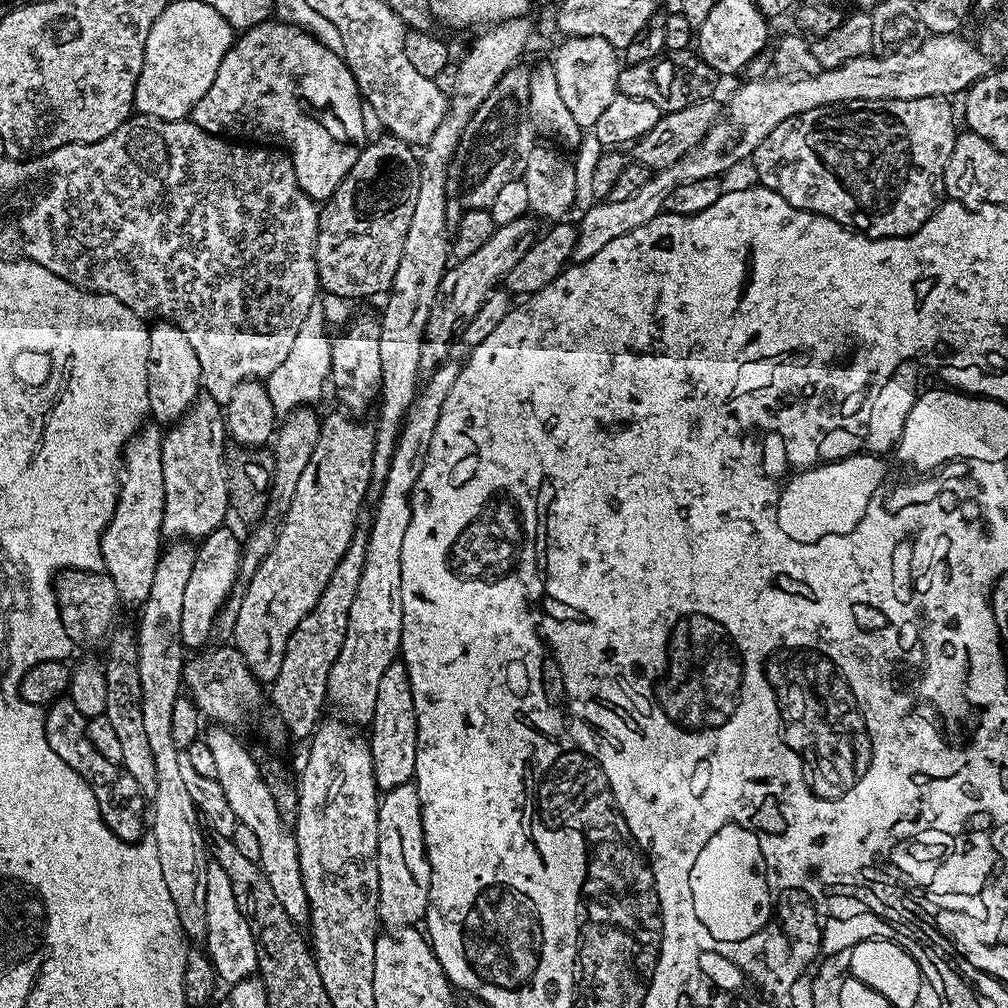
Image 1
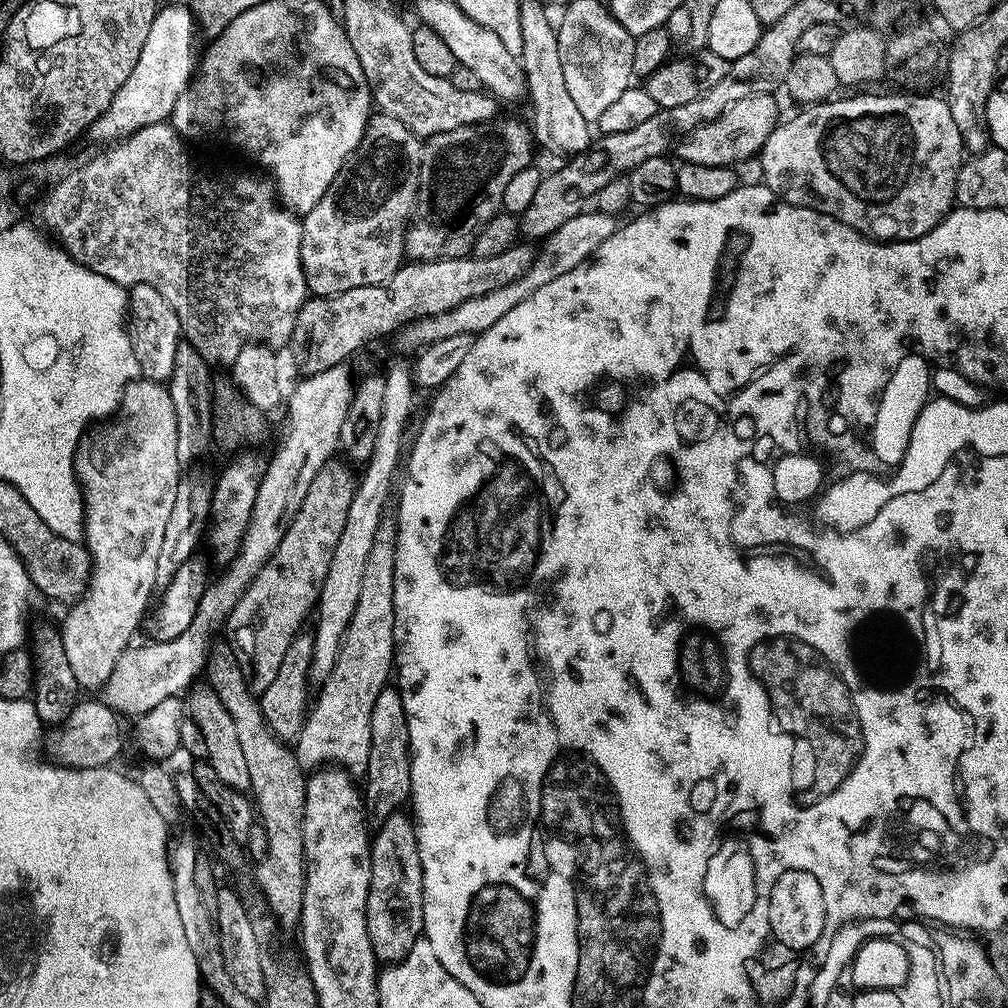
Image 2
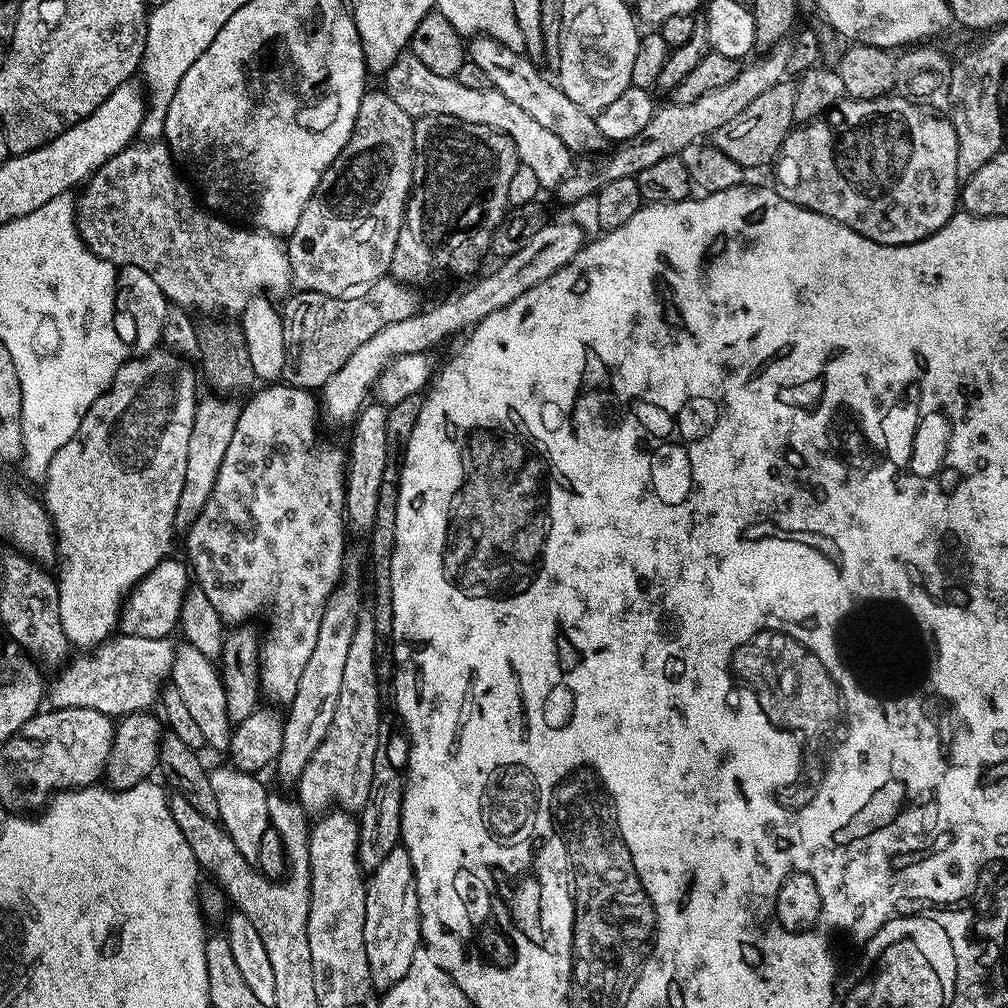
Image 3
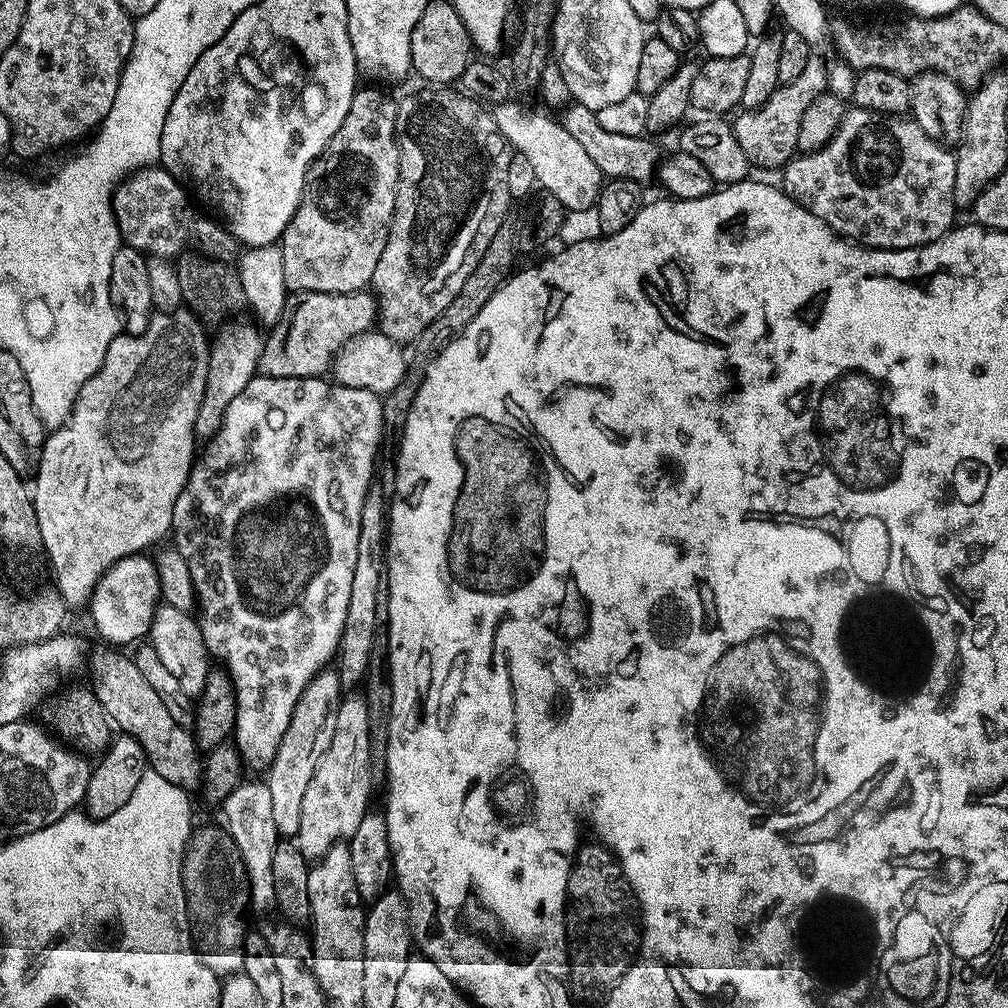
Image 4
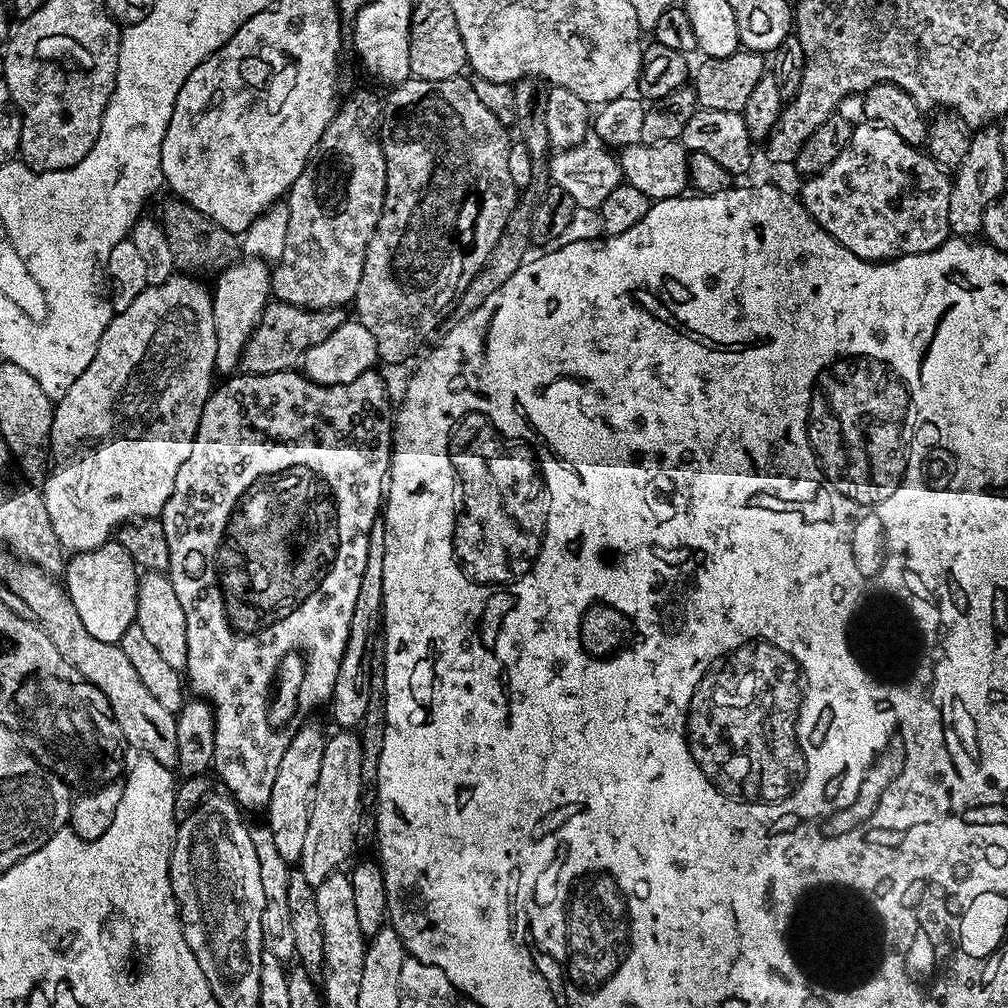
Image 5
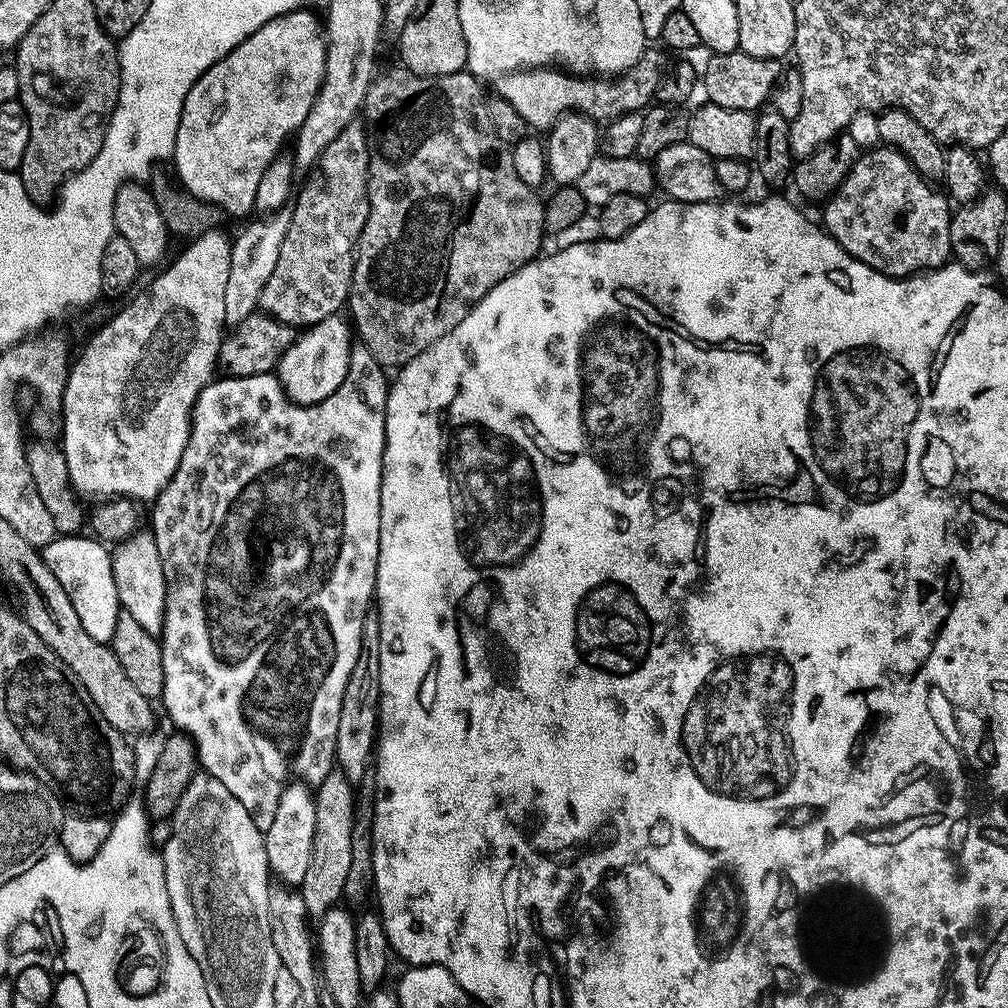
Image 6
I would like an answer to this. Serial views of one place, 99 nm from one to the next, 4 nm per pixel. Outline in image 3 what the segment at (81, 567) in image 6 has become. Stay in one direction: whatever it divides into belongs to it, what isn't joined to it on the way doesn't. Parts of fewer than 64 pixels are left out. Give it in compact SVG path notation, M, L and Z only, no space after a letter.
M165 558L133 586L120 610L119 631L134 638L168 638L177 631L184 595L190 587L190 568L183 559Z

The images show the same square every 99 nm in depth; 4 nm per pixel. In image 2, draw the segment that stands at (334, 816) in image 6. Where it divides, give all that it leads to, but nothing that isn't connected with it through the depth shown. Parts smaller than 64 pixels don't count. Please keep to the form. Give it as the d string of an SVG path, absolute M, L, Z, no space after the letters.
M385 518L374 534L374 546L366 562L366 574L362 577L362 594L358 594L358 606L354 618L344 635L338 662L334 670L323 681L320 697L315 697L300 734L294 740L294 751L300 767L305 770L319 770L325 766L343 768L353 778L363 777L368 770L370 758L370 714L374 714L374 702L378 694L389 683L394 672L394 570L396 569L396 525L397 521Z

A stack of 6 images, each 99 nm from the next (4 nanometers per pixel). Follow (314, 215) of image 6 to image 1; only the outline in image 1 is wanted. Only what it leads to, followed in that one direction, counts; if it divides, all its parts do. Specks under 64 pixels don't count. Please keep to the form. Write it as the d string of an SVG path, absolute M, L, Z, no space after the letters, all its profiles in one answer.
M380 134L373 140L376 140L373 144L372 141L365 143L358 162L350 166L350 174L342 178L338 190L334 190L320 212L316 235L316 279L323 291L325 288L330 295L341 296L344 300L360 300L363 296L376 296L391 289L402 258L406 230L410 230L410 218L414 218L414 205L418 203L420 162L417 149L397 136Z

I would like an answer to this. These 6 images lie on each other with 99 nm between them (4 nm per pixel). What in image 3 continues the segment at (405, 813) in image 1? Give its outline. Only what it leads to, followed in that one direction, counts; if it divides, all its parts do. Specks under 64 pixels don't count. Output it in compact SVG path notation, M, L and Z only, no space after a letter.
M403 846L390 850L390 855L370 874L366 887L366 914L364 915L364 941L366 942L366 962L370 962L370 974L377 990L393 988L410 970L410 962L418 955L420 938L420 899L416 893L416 875L410 862L410 854Z

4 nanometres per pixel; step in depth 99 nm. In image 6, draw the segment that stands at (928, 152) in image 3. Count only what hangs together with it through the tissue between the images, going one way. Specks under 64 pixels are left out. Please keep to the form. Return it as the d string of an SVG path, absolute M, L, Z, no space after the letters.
M887 146L869 148L861 151L857 155L856 161L852 164L852 169L846 174L846 178L840 183L840 187L827 197L826 203L822 208L822 227L828 235L834 237L840 243L842 250L846 250L866 266L870 266L874 270L878 270L887 276L914 276L918 272L927 272L929 268L941 268L944 264L949 263L950 257L952 256L952 247L950 246L950 222L952 221L950 215L950 200L943 191L939 190L939 192L935 192L931 187L935 188L897 148Z

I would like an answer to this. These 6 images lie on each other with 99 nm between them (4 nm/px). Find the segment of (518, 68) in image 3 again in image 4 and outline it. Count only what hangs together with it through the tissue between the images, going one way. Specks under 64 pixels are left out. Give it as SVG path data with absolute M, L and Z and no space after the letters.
M578 103L565 107L562 113L565 132L574 138L574 142L578 142L578 146L582 146L582 150L586 150L586 154L594 161L594 166L598 166L605 178L632 180L635 184L644 186L651 176L653 179L657 175L662 152L659 152L648 138L630 134L610 134L610 130L602 130L593 109Z

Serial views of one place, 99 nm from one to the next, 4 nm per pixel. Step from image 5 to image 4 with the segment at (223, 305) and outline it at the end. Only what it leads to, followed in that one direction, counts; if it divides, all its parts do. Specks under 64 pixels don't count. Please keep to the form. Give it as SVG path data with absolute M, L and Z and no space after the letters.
M236 324L233 328L225 327L220 340L213 339L208 354L206 370L206 390L202 398L202 406L198 406L198 418L194 422L197 441L207 442L216 435L222 426L222 418L230 407L230 402L246 390L246 386L257 376L259 356L263 352L264 338L248 324Z

